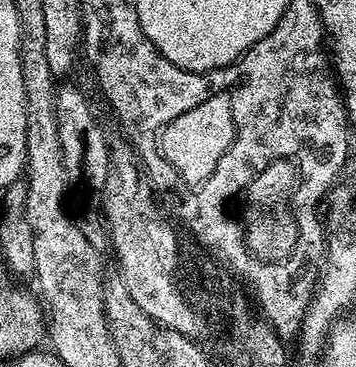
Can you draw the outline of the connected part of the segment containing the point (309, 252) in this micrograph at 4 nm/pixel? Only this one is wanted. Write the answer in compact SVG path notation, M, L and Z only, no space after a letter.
M317 148L313 149L295 149L293 151L283 152L283 160L290 160L294 163L301 164L306 162L302 168L296 169L296 177L293 184L293 190L290 194L290 213L293 214L293 222L296 223L299 238L297 240L297 250L295 256L282 256L283 262L279 262L279 288L283 288L283 292L287 292L287 288L291 288L291 280L311 280L315 276L315 268L322 268L327 258L327 230L323 218L319 216L317 208L319 202L329 188L332 188L333 182L327 177L327 171L324 167L327 164L327 158L322 159L323 154L317 152Z

